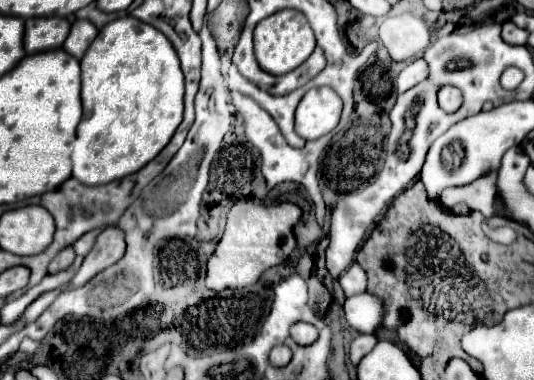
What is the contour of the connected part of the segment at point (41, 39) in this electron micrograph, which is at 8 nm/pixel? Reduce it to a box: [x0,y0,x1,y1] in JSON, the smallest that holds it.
[25,18,69,54]

